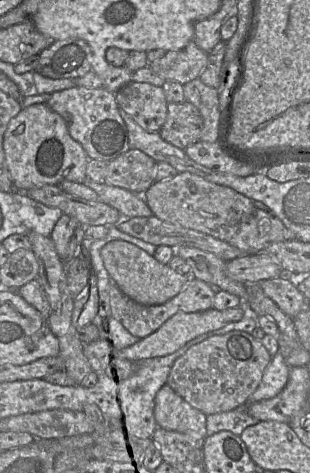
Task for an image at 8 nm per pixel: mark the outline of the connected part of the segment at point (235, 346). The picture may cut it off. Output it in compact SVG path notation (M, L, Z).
M233 330L212 336L188 349L174 362L167 385L206 416L229 412L247 405L271 360L272 356L260 340L248 332Z

